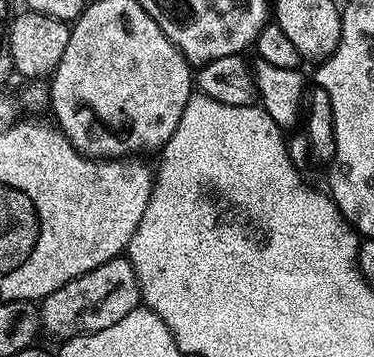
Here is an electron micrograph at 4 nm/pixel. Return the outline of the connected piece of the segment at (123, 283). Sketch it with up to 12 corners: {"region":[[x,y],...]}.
{"region":[[121,255],[43,298],[59,339],[111,327],[140,304]]}

